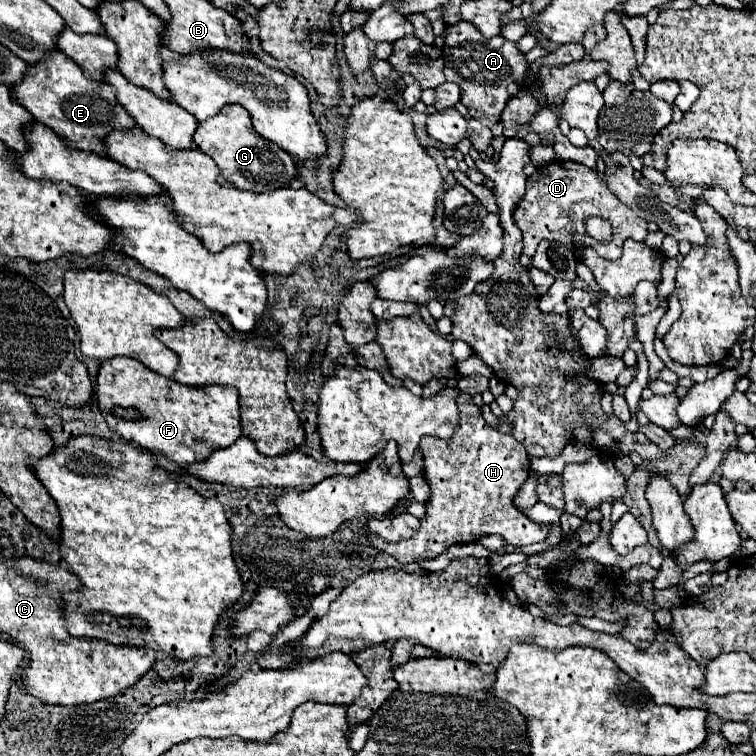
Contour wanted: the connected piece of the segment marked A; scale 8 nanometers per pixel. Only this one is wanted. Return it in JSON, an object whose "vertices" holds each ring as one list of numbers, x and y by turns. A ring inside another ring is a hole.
{"vertices":[[460,21,446,29,444,43,444,75,446,81,456,81,462,89,462,103,468,107,470,117,486,127,498,123,502,109,516,95,528,79,528,61,516,43,506,39,484,39,472,23]]}

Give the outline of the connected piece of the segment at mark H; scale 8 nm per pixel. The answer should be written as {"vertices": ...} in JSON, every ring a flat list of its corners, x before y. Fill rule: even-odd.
{"vertices":[[464,393,456,399,460,407,460,425,450,439,424,437,420,451,424,455,424,477,432,487,432,499,426,505,426,519,414,537,400,543,384,543,370,533,376,549,386,551,398,563,418,563,436,559,450,545,472,543,484,535,502,535,510,545,522,547,544,541,548,527,530,523,528,517,514,507,514,493,530,475,530,461,526,447,512,437,512,433,494,431,482,417,482,409]]}

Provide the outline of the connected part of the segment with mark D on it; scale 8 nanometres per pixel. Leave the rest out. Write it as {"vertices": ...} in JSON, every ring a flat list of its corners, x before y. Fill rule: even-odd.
{"vertices":[[562,159,538,167,534,175,528,177,526,195,514,211,514,221,524,235,522,253,528,257,536,253,536,247,542,239,558,241,566,245,570,251,572,247,578,251,582,245,590,245,602,259,618,259,622,243,626,239,634,241,646,239,646,221,640,219,628,205,622,205,620,199,616,199,616,195,606,185,606,173,598,175,596,169,588,169,580,163,562,161],[592,215,610,221,612,225,610,241,596,241,590,235,586,235,584,223]]}

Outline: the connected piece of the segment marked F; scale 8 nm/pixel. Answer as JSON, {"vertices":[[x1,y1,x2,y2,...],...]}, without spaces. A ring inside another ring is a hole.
{"vertices":[[116,357,102,363,98,371,98,409,102,417,106,419,108,427,116,431,122,439,134,441,140,449,146,451,158,451,166,455,170,461,178,463,180,467,188,467,192,463,200,463,212,455,216,449,224,449,226,445,232,445,242,435,242,423,240,423,240,409,238,409,238,391,228,385,204,385,204,387,190,387,182,385,170,377,164,377,160,373,150,371,140,361,130,357],[114,409,136,409,140,413,140,419,124,419,114,415]]}

